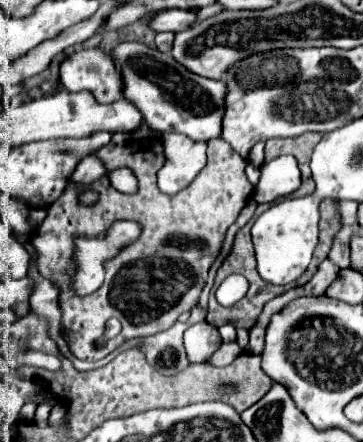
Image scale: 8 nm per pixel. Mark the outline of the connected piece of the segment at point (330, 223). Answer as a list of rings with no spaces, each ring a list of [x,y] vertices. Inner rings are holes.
[[[322,201],[322,205],[320,205],[320,235],[318,235],[318,245],[314,249],[308,273],[300,281],[304,281],[304,279],[308,281],[312,277],[312,273],[316,271],[316,267],[326,259],[326,255],[330,251],[330,245],[332,245],[332,237],[334,237],[334,233],[338,229],[340,229],[340,219],[338,219],[338,211],[336,211],[336,201]]]

